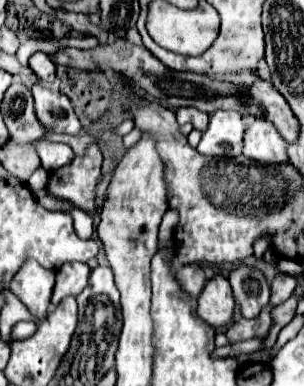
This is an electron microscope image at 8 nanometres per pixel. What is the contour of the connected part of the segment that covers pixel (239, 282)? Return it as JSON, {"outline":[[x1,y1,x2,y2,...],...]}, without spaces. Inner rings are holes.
{"outline":[[240,267,234,269,228,277,236,303,240,305,240,311,246,319,254,319,260,315,260,311,270,301,270,287,264,279,264,275,258,269,252,267]]}

